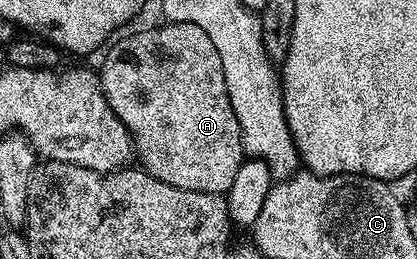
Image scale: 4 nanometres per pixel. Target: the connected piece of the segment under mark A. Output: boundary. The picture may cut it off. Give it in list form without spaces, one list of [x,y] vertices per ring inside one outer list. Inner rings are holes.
[[[162,22],[159,28],[146,28],[143,32],[134,32],[131,36],[124,37],[123,40],[117,40],[115,39],[105,49],[106,57],[102,60],[102,68],[100,67],[102,93],[106,99],[106,105],[110,107],[113,119],[117,123],[123,124],[130,132],[130,140],[134,143],[134,156],[137,163],[151,176],[160,178],[160,182],[168,182],[172,186],[180,186],[184,190],[200,190],[219,194],[229,192],[232,182],[236,179],[236,170],[240,170],[244,159],[242,131],[240,122],[236,122],[236,113],[232,111],[232,102],[228,98],[228,86],[224,82],[224,66],[220,66],[220,54],[216,54],[216,46],[212,46],[212,38],[208,38],[208,34],[204,34],[204,30],[200,30],[198,24]]]

